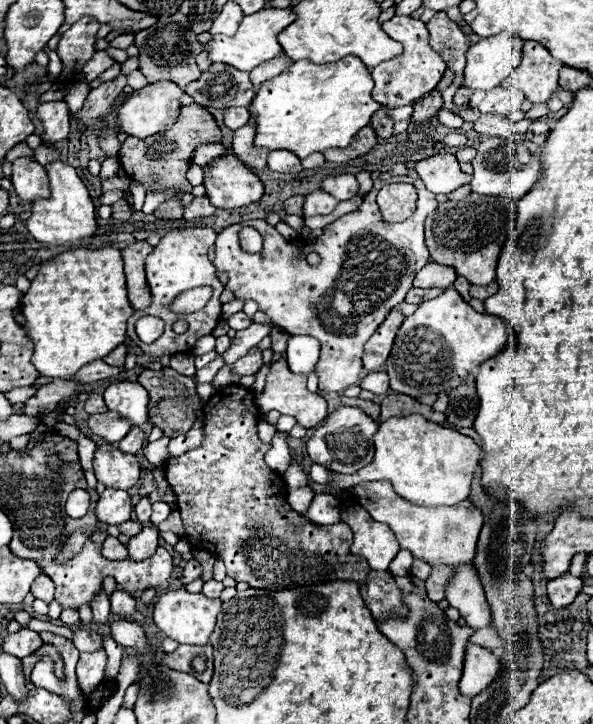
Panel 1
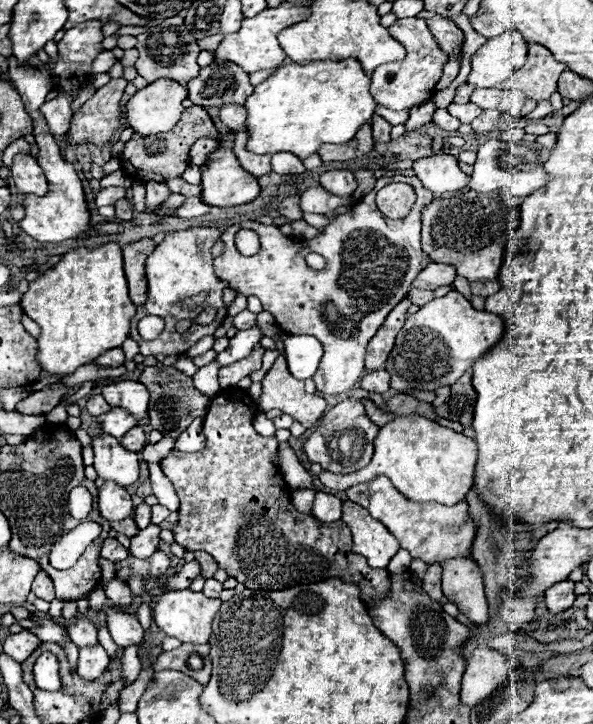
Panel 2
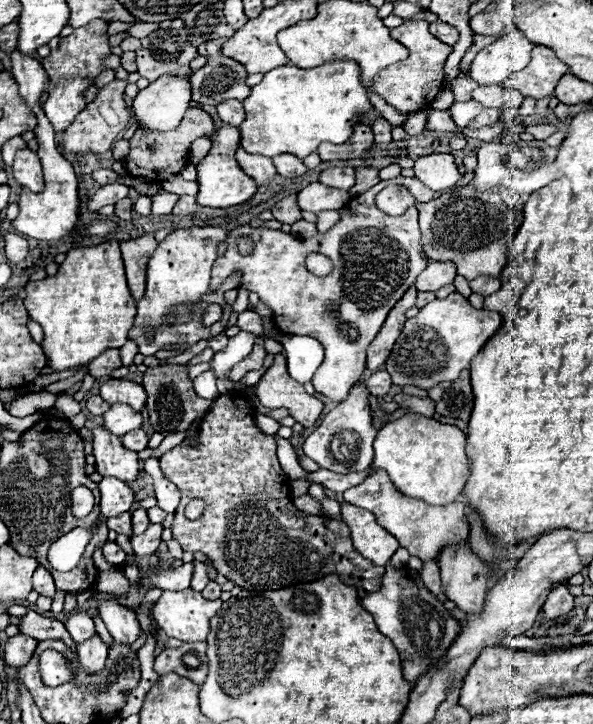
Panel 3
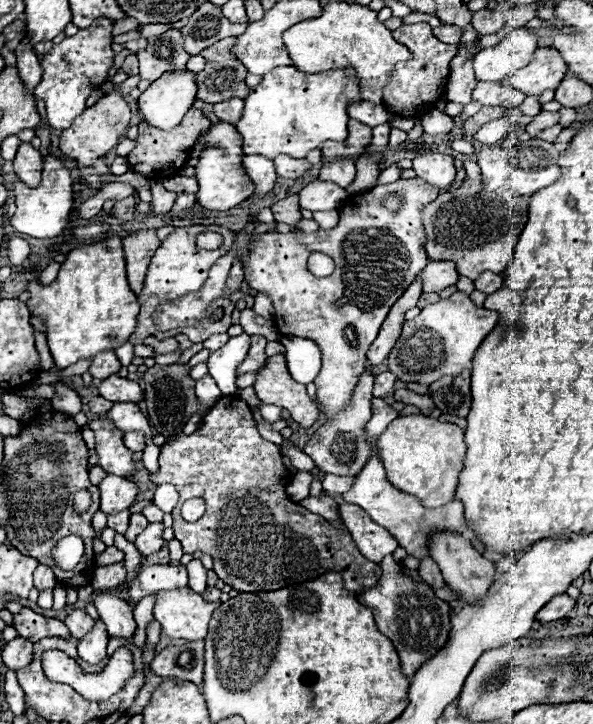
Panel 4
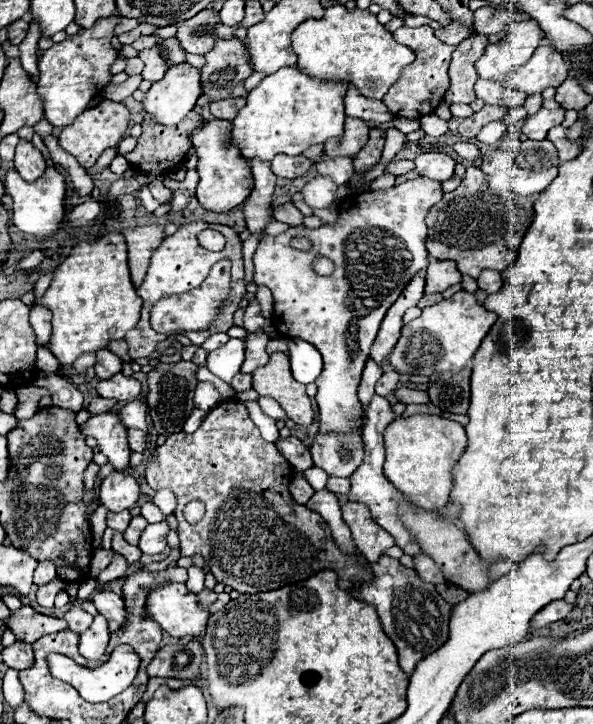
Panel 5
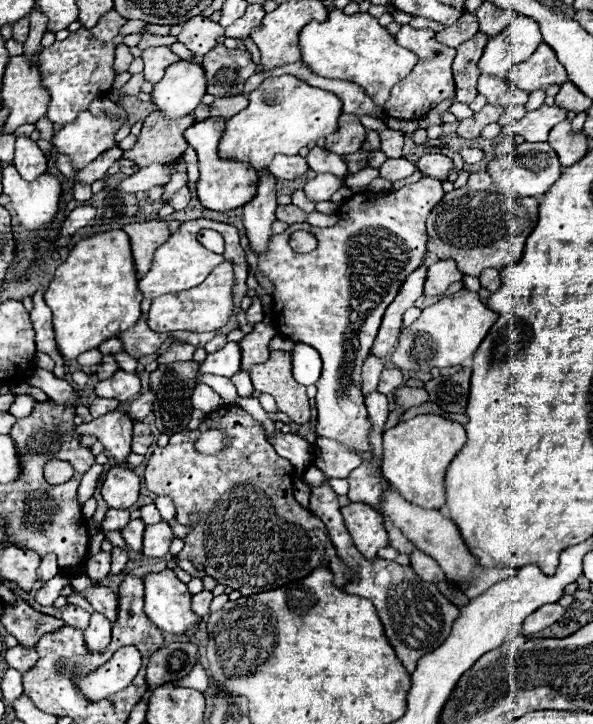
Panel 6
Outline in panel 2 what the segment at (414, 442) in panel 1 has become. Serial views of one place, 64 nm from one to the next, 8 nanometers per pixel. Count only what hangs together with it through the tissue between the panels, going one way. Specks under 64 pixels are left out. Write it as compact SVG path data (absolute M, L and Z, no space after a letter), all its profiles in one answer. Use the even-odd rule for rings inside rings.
M410 414L410 416L398 416L396 420L392 420L380 428L380 432L374 440L372 462L366 468L362 468L360 472L346 474L346 476L323 470L319 479L325 486L342 492L354 484L368 482L378 474L386 474L392 480L392 484L396 486L396 490L402 492L412 502L438 502L444 506L454 506L456 502L464 500L464 496L468 494L468 490L472 486L474 464L476 464L476 442L472 438L468 438L452 428L444 428L438 422L432 422L420 414Z

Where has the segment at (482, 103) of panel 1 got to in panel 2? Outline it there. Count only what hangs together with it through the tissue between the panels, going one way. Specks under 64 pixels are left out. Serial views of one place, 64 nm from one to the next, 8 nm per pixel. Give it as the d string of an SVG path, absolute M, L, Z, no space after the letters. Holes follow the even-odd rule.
M476 88L470 96L474 104L482 110L500 110L508 112L512 108L522 108L526 96L520 90L502 90L502 88Z

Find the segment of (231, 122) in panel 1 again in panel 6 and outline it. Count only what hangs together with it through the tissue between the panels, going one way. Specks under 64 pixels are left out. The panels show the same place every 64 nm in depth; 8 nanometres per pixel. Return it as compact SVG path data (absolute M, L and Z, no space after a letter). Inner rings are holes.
M228 96L228 98L224 98L224 100L214 100L212 104L210 104L210 114L212 116L218 116L218 118L224 118L224 120L228 120L228 118L232 118L234 114L238 114L240 110L244 110L248 106L248 98L246 96Z

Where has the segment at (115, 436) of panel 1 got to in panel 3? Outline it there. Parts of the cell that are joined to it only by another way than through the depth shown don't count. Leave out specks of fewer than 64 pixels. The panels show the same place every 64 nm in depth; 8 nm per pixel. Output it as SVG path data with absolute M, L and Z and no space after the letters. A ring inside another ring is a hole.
M113 404L104 414L104 424L108 430L112 430L116 436L124 436L126 432L138 430L144 424L144 418L140 412L134 412L127 404ZM130 414L130 418L128 418Z

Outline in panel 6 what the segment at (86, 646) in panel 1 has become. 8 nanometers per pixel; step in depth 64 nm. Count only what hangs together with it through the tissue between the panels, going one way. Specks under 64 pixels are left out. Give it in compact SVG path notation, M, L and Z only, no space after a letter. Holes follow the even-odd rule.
M68 604L64 610L62 610L62 620L68 624L68 626L74 626L74 628L88 628L88 622L90 622L90 612L86 612L84 608L80 606L74 606L74 604Z

